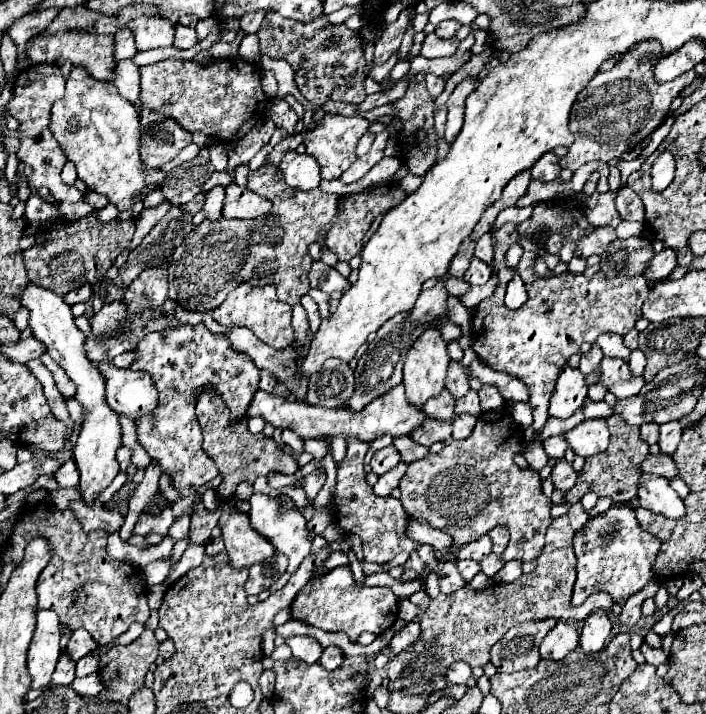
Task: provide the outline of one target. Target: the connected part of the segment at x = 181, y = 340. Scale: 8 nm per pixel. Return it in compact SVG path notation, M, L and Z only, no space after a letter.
M204 323L148 333L148 337L136 345L130 369L150 373L160 395L158 407L136 419L138 443L172 479L174 489L178 489L184 497L196 495L198 487L210 483L218 475L214 461L202 451L200 425L194 413L196 391L202 387L220 391L232 411L232 421L240 423L246 419L246 411L258 391L260 369L248 355L238 355L226 335L210 333Z

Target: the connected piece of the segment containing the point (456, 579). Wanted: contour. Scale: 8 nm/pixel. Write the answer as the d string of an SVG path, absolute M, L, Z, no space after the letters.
M348 439L348 453L346 453L346 459L342 461L342 465L338 467L338 485L336 485L336 493L334 493L334 499L332 499L332 505L334 505L334 511L336 511L336 523L346 533L358 535L362 539L362 551L364 551L366 561L388 563L398 553L408 551L410 559L404 565L406 571L402 575L402 581L414 581L414 579L420 579L420 573L428 575L430 571L438 569L442 593L444 595L456 593L458 589L462 589L466 585L466 581L462 579L456 563L436 561L432 547L408 539L406 533L404 533L404 525L408 523L408 513L404 513L402 503L394 497L376 497L372 487L366 483L364 455L368 453L368 449L370 449L368 443L358 441L358 439Z

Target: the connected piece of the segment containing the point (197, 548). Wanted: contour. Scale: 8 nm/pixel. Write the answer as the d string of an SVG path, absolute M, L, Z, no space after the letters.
M190 543L190 545L186 547L186 551L184 551L184 555L182 555L182 559L180 559L180 563L174 567L174 571L172 571L170 577L172 577L174 581L180 579L184 573L188 573L190 569L198 567L198 565L202 563L204 555L206 555L206 545L204 545L204 543L200 543L200 545Z

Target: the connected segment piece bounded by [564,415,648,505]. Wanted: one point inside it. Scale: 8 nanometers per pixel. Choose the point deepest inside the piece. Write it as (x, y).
(614, 473)

